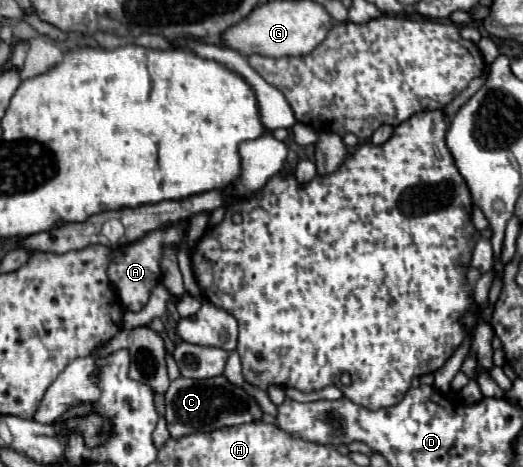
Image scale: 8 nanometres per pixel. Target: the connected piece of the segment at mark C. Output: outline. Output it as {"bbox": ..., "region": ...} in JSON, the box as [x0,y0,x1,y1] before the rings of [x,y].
{"bbox":[165,376,263,440],"region":[[[215,376],[209,380],[189,380],[189,378],[173,380],[165,394],[165,408],[167,408],[165,414],[167,428],[171,438],[175,440],[189,434],[239,426],[263,418],[263,410],[259,402],[245,388],[231,384],[225,376]]]}

